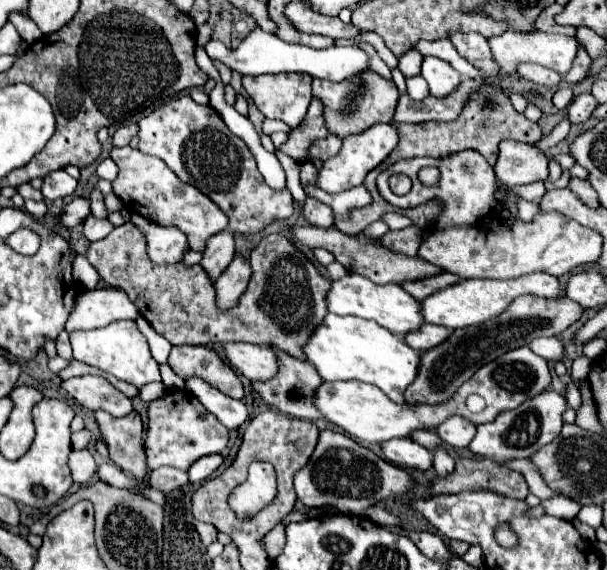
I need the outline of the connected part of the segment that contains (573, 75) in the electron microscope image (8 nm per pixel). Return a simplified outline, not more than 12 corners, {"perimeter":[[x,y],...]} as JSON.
{"perimeter":[[581,49],[563,81],[583,81],[591,57]]}

